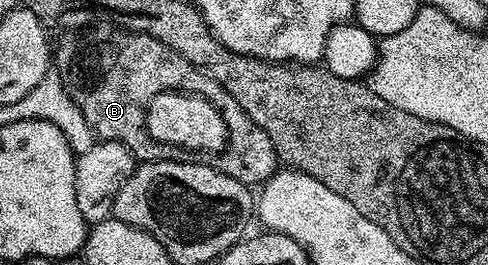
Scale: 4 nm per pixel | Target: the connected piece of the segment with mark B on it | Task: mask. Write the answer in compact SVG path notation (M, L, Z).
M108 24L112 26L92 26L89 30L80 30L77 34L68 34L60 42L60 47L57 45L54 50L54 66L58 71L60 79L64 82L64 88L71 94L72 99L76 102L76 107L82 112L82 116L90 124L93 135L97 139L106 141L118 141L126 146L128 152L136 158L137 163L142 162L179 162L182 158L182 150L179 146L171 146L169 143L159 142L148 131L148 116L146 113L146 107L157 98L160 93L166 93L168 91L183 91L186 94L196 94L203 98L208 99L213 105L220 110L222 120L226 124L226 132L228 133L228 140L215 159L214 165L217 170L220 170L226 176L234 176L234 180L243 182L245 186L249 188L259 187L261 184L268 181L278 169L278 159L276 157L276 149L274 144L270 144L270 136L266 136L266 132L262 132L262 128L258 128L258 124L254 124L254 120L250 120L250 116L246 116L246 112L242 108L242 104L238 104L238 100L234 100L234 96L230 96L230 92L226 92L222 88L222 84L218 84L214 80L210 80L210 76L206 76L198 68L194 68L194 64L190 64L190 60L186 60L186 56L178 56L178 52L174 52L174 48L166 48L166 44L162 44L162 40L154 40L154 36L146 36L145 34L139 34L133 30L125 30L123 26L119 24Z

